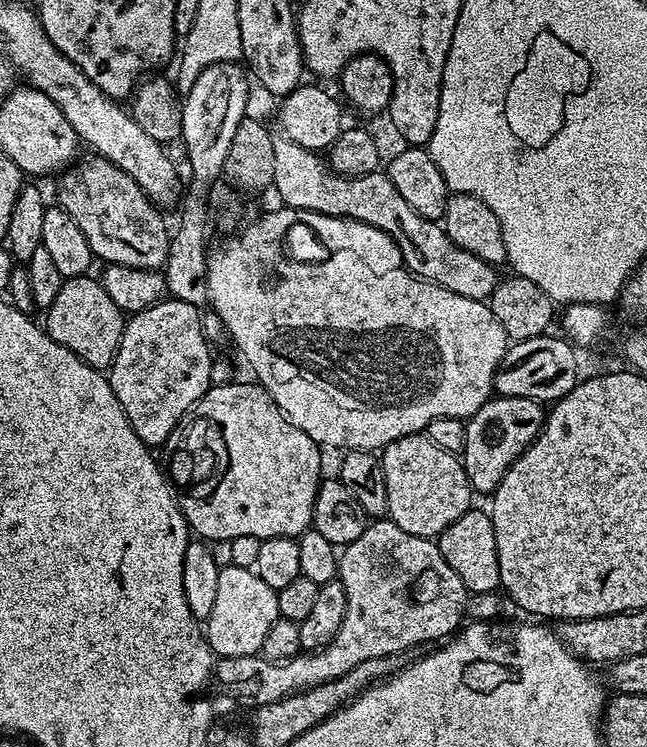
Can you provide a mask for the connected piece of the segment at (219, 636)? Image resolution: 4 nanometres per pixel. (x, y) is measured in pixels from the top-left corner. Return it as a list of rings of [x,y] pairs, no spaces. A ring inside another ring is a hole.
[[[236,567],[221,568],[214,610],[210,610],[206,621],[206,643],[220,658],[257,655],[262,642],[266,642],[270,626],[274,626],[274,622],[281,619],[277,589],[266,586],[266,582],[262,582],[262,578],[258,578],[258,574],[251,567]]]

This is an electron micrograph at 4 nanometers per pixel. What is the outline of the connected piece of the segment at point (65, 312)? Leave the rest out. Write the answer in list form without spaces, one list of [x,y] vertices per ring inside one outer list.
[[[85,274],[63,281],[53,304],[46,309],[46,331],[50,339],[66,346],[66,350],[82,358],[82,362],[86,362],[91,368],[108,370],[112,367],[112,359],[116,356],[124,333],[126,316],[118,306],[114,306],[103,283],[99,279],[91,280],[90,277],[91,275]]]

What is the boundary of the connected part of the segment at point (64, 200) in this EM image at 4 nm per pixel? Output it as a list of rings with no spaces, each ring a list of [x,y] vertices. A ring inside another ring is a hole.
[[[101,156],[89,157],[89,160],[77,159],[63,169],[59,177],[59,207],[78,222],[78,230],[86,234],[86,242],[90,242],[90,250],[97,261],[104,260],[105,265],[163,269],[168,262],[170,239],[170,228],[164,225],[165,213],[149,200],[130,174]]]

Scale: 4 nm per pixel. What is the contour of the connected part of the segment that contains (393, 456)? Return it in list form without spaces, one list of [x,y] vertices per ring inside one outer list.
[[[427,434],[390,442],[382,450],[380,465],[384,471],[387,515],[398,526],[402,526],[406,534],[439,537],[446,526],[450,526],[450,522],[458,522],[458,518],[462,518],[462,514],[473,507],[472,483],[468,481],[461,457],[434,446]]]

